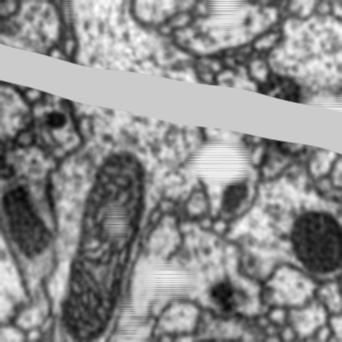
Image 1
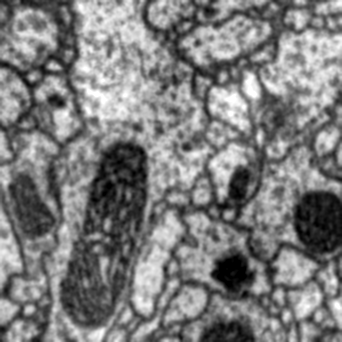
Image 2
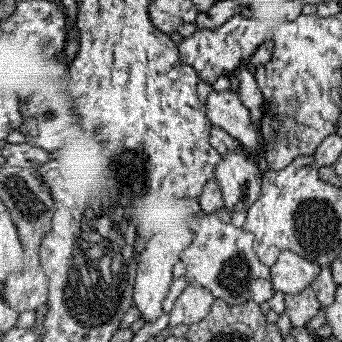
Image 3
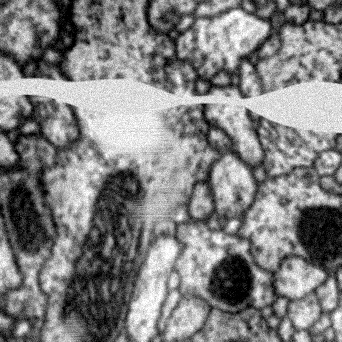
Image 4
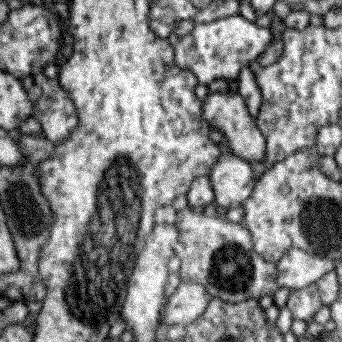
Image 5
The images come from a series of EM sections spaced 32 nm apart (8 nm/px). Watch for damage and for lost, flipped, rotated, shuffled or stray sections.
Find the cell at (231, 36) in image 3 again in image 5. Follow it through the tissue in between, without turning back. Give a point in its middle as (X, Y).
(215, 51)

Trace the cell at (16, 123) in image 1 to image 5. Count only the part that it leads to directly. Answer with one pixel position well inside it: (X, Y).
(6, 103)

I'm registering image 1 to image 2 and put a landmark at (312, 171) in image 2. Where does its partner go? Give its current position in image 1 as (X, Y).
(309, 192)

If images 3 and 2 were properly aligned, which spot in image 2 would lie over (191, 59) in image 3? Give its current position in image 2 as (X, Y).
(189, 56)

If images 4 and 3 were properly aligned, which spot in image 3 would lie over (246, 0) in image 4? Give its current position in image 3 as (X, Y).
(243, 7)

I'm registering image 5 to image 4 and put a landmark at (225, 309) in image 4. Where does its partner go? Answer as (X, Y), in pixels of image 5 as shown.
(225, 298)

